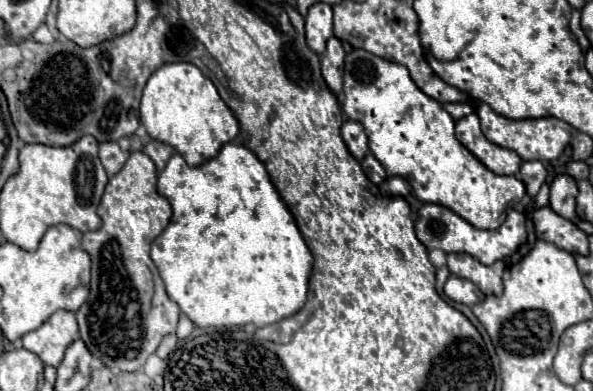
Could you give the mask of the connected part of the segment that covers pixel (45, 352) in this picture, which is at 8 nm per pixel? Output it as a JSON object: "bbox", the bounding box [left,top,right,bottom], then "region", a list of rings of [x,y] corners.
{"bbox":[23,311,79,367],"region":[[[55,311],[39,329],[23,335],[23,347],[41,357],[43,363],[57,367],[67,345],[79,337],[77,317],[73,311]]]}

